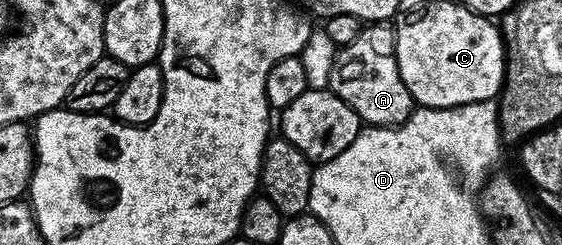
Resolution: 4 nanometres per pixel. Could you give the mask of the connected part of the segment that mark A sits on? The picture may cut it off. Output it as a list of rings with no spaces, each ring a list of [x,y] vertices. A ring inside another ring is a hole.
[[[368,23],[361,28],[354,43],[339,46],[334,67],[330,67],[328,88],[360,116],[365,126],[404,124],[414,102],[398,71],[395,28],[388,23]]]

